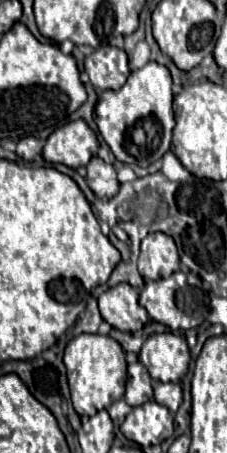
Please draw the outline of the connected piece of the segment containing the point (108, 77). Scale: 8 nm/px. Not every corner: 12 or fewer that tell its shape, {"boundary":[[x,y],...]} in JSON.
{"boundary":[[107,43],[85,58],[99,90],[119,90],[131,72],[125,51]]}

